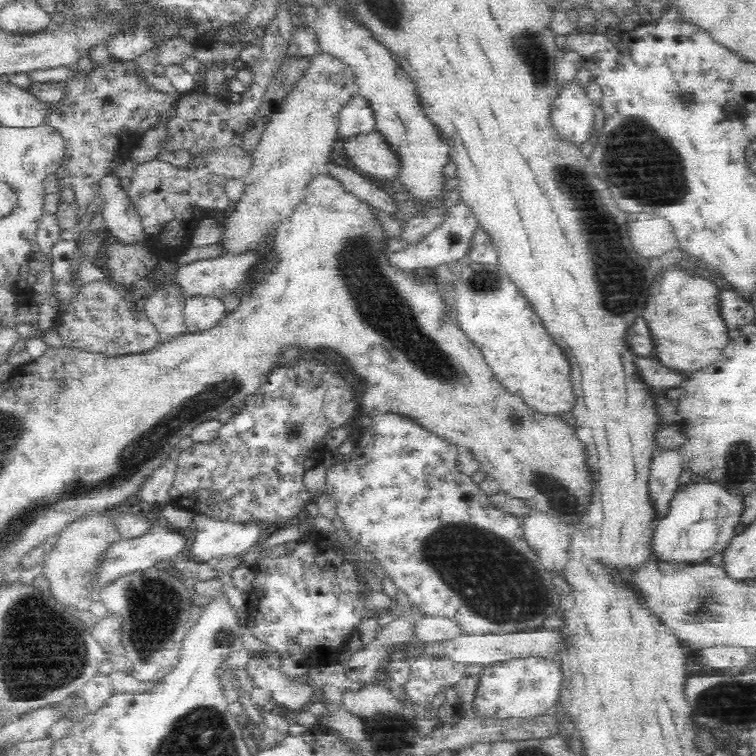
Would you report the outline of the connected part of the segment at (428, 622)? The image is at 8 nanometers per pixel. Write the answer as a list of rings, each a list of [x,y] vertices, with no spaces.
[[[441,615],[428,616],[418,622],[415,630],[417,640],[422,640],[424,643],[451,640],[459,637],[462,632],[460,623],[454,619],[450,619]]]

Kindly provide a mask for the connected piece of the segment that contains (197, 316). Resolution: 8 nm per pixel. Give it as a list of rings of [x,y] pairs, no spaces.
[[[198,294],[186,297],[182,308],[184,327],[192,333],[212,328],[224,316],[227,305],[225,299],[214,296]]]

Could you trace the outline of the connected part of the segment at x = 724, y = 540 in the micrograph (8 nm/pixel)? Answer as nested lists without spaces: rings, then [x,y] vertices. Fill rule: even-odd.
[[[708,476],[691,477],[688,484],[682,484],[674,492],[664,516],[655,528],[653,538],[653,554],[657,560],[669,562],[700,562],[704,558],[711,558],[721,554],[731,543],[740,530],[740,522],[744,503],[741,494],[730,492]],[[692,528],[714,528],[718,534],[718,542],[712,548],[696,550],[690,544],[690,530]]]

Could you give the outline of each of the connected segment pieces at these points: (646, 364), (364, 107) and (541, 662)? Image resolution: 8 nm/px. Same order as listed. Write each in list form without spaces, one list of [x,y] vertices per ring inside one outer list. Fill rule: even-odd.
[[[652,357],[638,358],[637,365],[646,385],[656,392],[679,388],[687,380],[687,375],[681,370]]]
[[[355,99],[340,114],[340,140],[376,131],[376,114],[367,103]]]
[[[555,656],[510,658],[477,669],[474,674],[479,677],[475,706],[481,712],[481,718],[523,718],[558,711],[557,701],[562,673]]]

